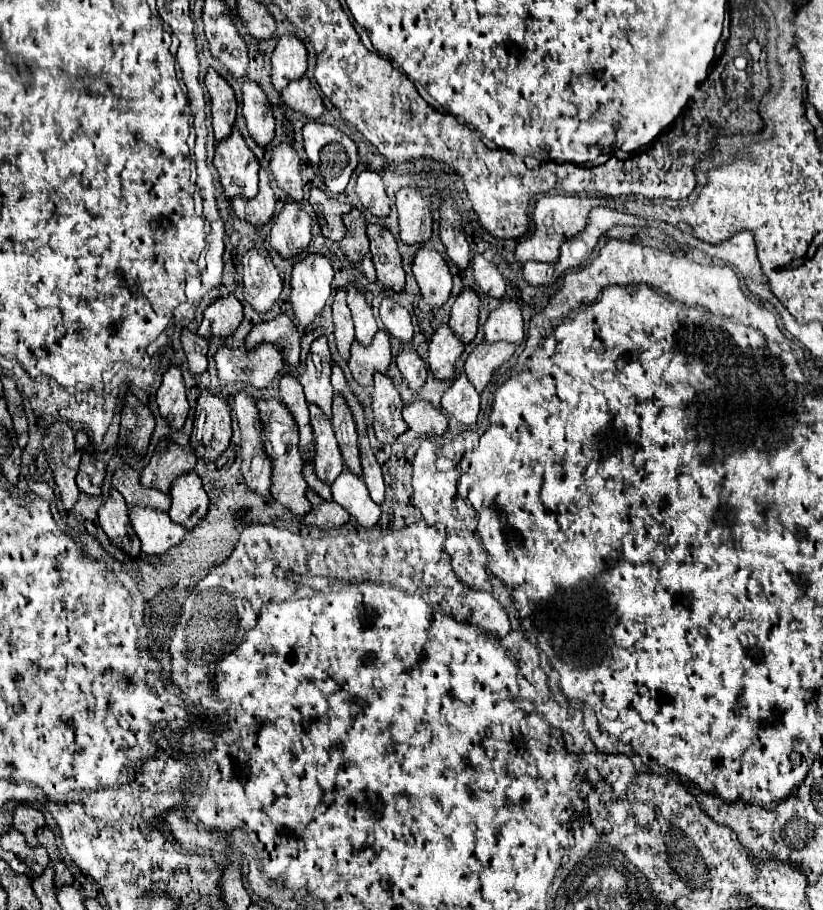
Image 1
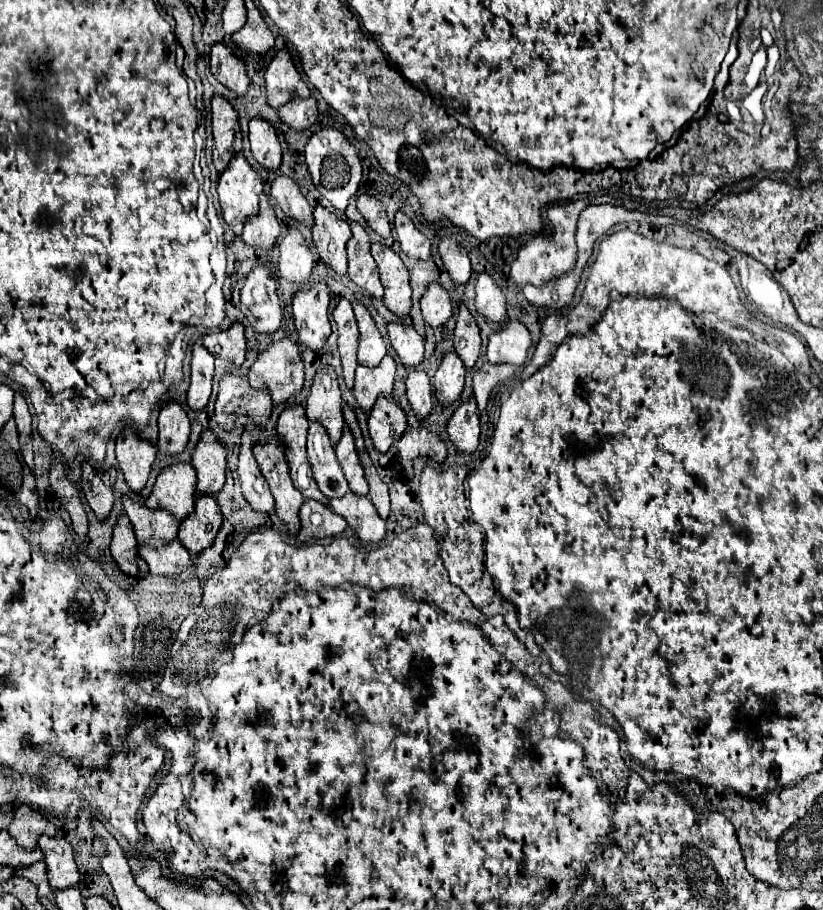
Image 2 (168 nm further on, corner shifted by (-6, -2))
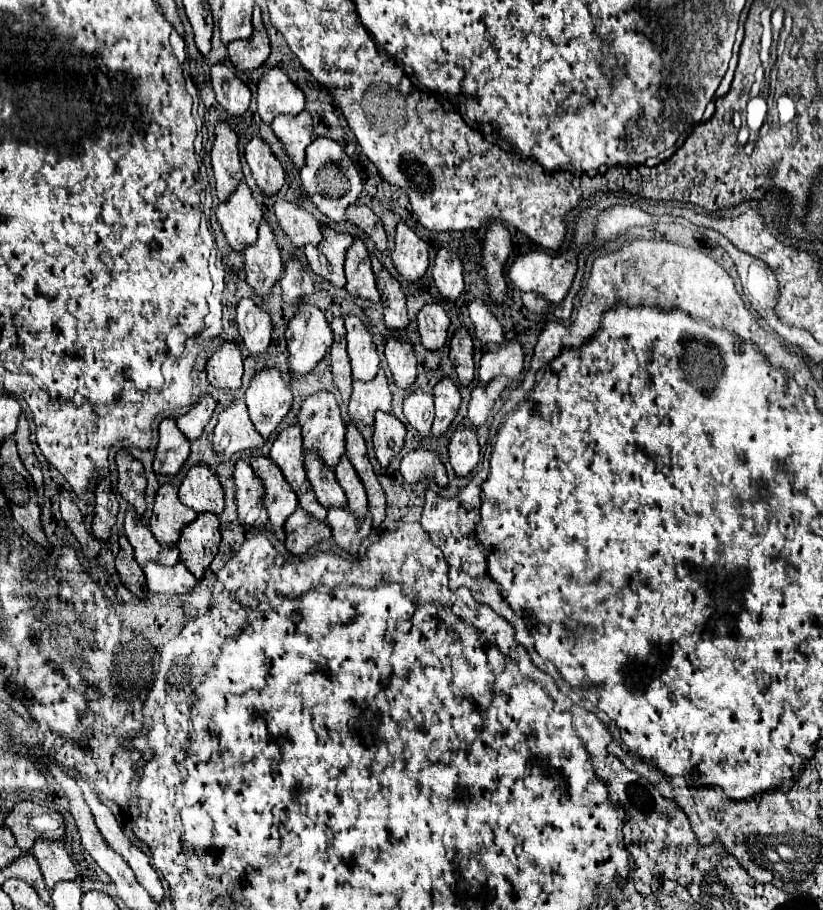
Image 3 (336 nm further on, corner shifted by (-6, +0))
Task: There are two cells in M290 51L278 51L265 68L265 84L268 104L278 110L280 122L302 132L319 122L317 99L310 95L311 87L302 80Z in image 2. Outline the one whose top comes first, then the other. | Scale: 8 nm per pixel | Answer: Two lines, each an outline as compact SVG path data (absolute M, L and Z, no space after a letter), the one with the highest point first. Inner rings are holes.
M278 51L265 68L268 104L278 109L293 96L309 97L311 87L302 80L290 51Z
M313 95L305 98L293 96L277 110L280 122L299 132L306 131L319 122L318 102Z

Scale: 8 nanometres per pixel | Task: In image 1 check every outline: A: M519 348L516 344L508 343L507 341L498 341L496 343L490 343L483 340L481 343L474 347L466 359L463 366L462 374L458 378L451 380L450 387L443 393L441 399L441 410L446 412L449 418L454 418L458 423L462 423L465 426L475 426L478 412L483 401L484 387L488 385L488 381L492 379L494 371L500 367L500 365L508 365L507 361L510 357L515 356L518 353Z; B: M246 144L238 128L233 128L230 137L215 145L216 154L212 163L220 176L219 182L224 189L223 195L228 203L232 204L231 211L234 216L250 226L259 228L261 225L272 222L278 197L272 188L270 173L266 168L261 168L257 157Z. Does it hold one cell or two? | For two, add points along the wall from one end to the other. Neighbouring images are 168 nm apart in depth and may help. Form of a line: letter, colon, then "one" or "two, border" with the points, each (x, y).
A: two, border (464, 371), (467, 380), (482, 395)
B: two, border (261, 168), (258, 171), (256, 194), (249, 198), (237, 196), (231, 203)

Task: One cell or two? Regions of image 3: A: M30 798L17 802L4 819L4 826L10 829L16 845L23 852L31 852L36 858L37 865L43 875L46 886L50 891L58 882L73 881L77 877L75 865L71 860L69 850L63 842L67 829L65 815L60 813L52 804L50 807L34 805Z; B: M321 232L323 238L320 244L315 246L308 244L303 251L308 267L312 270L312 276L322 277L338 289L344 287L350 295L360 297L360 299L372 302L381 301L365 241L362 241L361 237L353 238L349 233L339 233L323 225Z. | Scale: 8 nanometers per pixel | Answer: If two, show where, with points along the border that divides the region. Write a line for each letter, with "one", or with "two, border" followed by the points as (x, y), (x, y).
A: two, border (62, 840), (37, 839), (33, 843), (31, 851)
B: two, border (354, 238), (345, 252), (343, 265), (344, 287)

